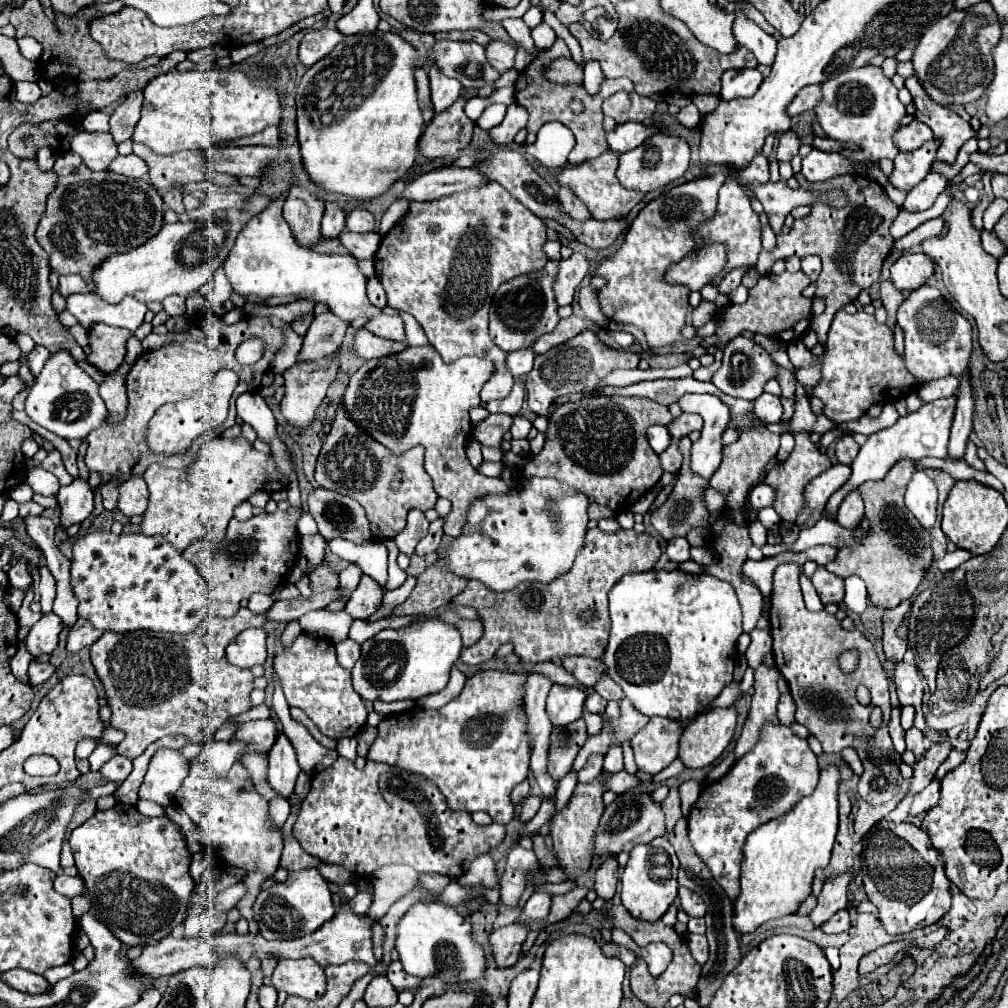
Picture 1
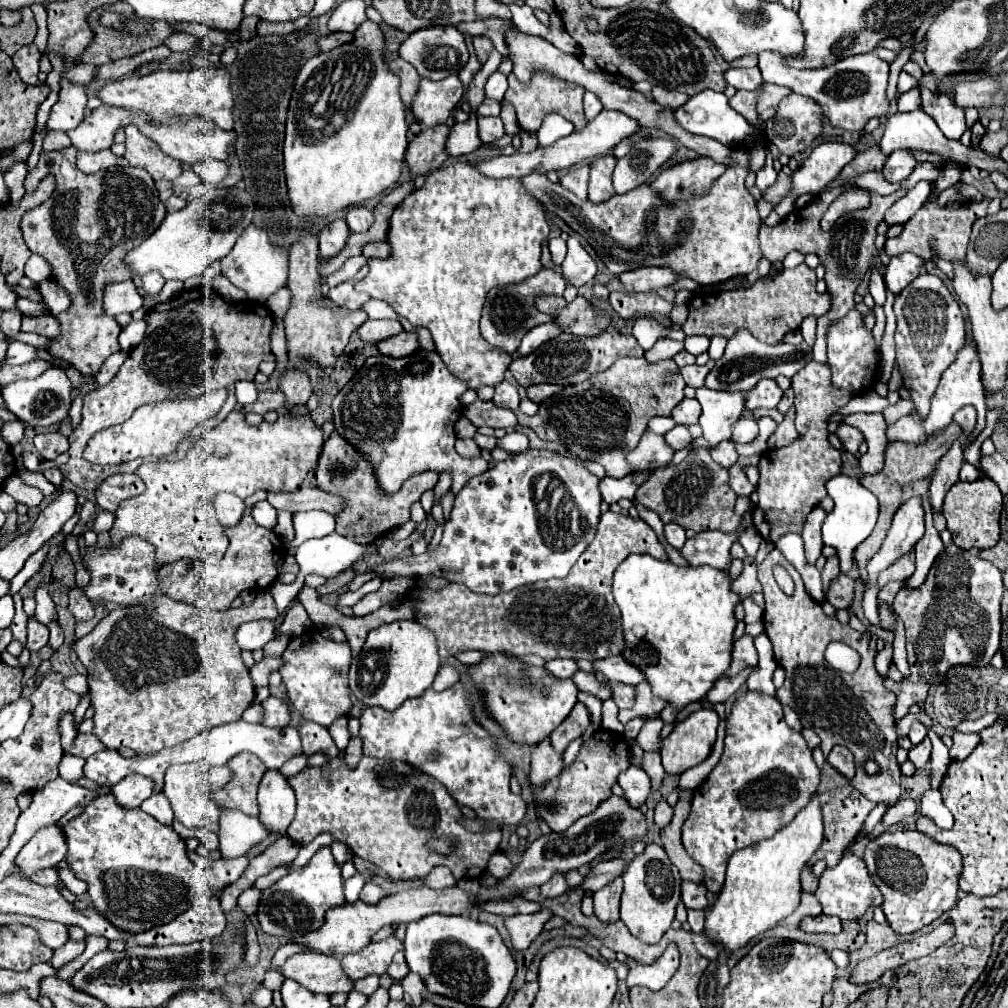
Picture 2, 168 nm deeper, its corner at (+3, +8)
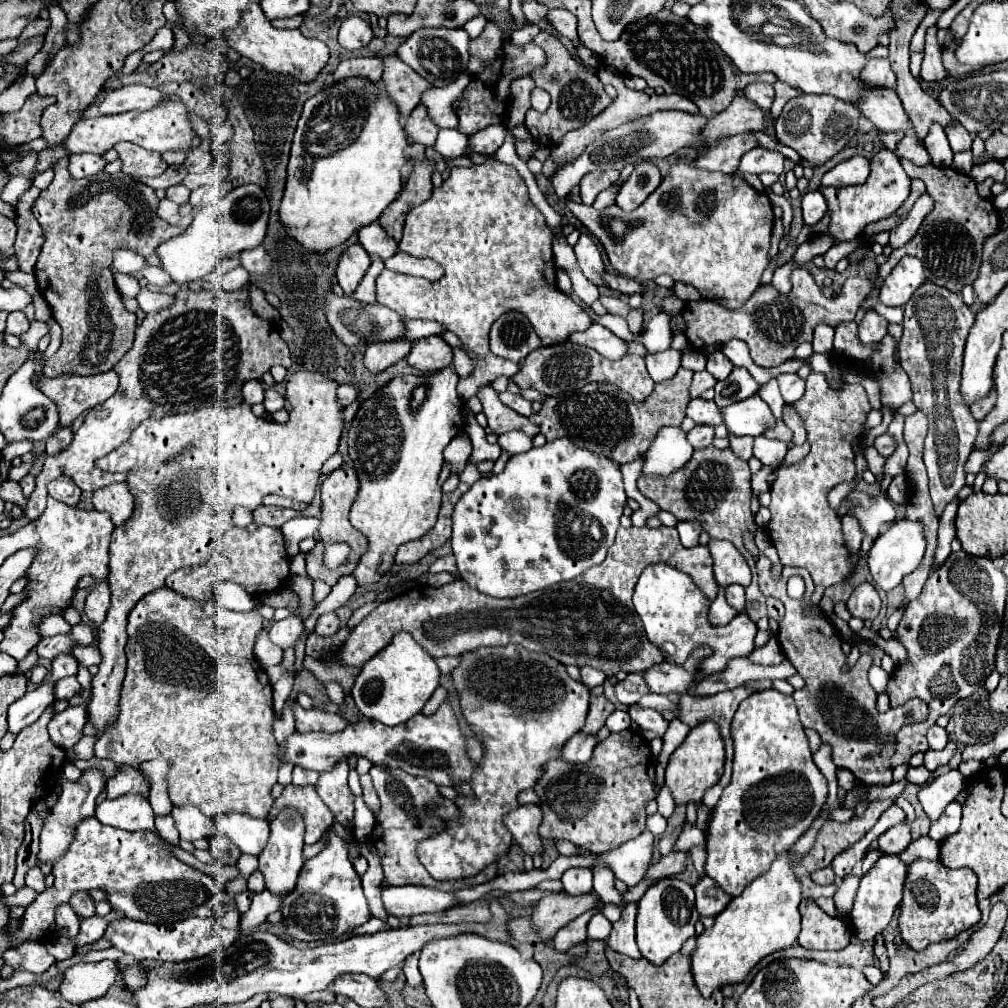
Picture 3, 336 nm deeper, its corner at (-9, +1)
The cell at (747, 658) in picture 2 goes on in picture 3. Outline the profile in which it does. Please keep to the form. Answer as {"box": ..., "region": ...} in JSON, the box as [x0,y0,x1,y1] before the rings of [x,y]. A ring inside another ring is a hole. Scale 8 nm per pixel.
{"box":[696,657,796,695],"region":[[[736,657],[732,659],[732,665],[728,665],[728,673],[720,673],[720,677],[712,677],[712,681],[700,681],[696,685],[696,693],[704,695],[716,695],[720,691],[742,687],[750,681],[758,679],[788,679],[796,673],[792,663],[784,659],[780,665],[758,665],[752,663],[748,657]]]}

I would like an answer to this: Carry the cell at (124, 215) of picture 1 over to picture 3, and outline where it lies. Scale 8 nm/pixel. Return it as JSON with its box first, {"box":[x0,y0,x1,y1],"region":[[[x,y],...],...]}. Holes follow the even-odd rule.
{"box":[34,159,182,377],"region":[[[60,159],[54,165],[52,183],[40,191],[34,201],[34,217],[42,225],[44,245],[40,249],[40,257],[36,263],[36,279],[40,293],[48,301],[54,311],[56,323],[62,327],[62,345],[56,355],[44,365],[44,373],[48,377],[56,377],[60,373],[76,373],[76,375],[98,375],[110,371],[132,347],[134,331],[136,331],[136,315],[126,311],[122,303],[122,295],[116,287],[116,279],[112,269],[112,257],[118,249],[134,249],[146,257],[148,265],[160,265],[156,255],[156,247],[176,235],[182,233],[180,227],[172,227],[164,219],[158,217],[158,195],[150,185],[126,175],[126,173],[98,173],[96,177],[74,179],[68,171],[68,159]]]}

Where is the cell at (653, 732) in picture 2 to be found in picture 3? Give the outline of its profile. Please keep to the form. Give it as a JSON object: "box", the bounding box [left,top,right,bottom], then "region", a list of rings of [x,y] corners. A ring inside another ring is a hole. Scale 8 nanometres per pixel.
{"box":[628,705,668,739],"region":[[[638,705],[628,707],[628,713],[630,713],[630,717],[638,723],[638,727],[640,727],[640,729],[654,731],[660,739],[664,737],[666,729],[668,729],[668,721],[666,721],[660,713],[652,711],[652,709],[640,709]]]}

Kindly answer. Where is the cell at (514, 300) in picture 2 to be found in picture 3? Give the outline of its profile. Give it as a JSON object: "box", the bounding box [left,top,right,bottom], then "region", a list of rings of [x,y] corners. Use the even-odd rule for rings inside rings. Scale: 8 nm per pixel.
{"box":[490,311,540,363],"region":[[[508,311],[500,315],[490,329],[490,351],[514,363],[520,363],[528,353],[540,347],[540,337],[520,311]]]}

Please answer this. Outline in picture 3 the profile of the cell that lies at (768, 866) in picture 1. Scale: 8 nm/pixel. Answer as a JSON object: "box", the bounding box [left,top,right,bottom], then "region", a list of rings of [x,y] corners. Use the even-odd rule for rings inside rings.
{"box":[692,851,804,997],"region":[[[792,851],[780,853],[764,875],[748,883],[742,895],[728,903],[728,907],[716,917],[714,927],[698,935],[692,953],[692,975],[704,997],[710,997],[710,993],[722,985],[744,981],[762,957],[796,943],[800,933],[798,905],[804,899],[802,883],[794,873],[798,863],[800,859],[794,859]]]}

